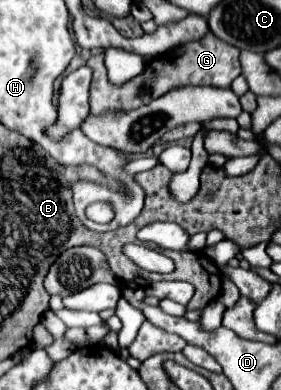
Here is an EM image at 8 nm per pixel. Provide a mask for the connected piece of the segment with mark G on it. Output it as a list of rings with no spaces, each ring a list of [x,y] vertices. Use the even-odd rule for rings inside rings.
[[[209,32],[199,40],[181,44],[165,54],[159,54],[151,58],[145,64],[145,70],[123,82],[123,84],[111,84],[103,66],[103,56],[91,56],[87,60],[87,66],[93,70],[91,78],[91,114],[107,114],[107,112],[129,112],[137,110],[151,100],[163,96],[165,92],[177,88],[177,86],[219,86],[229,88],[231,80],[241,74],[239,64],[239,50],[225,44],[223,40],[215,40],[215,36]]]

